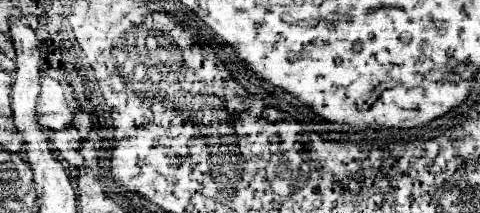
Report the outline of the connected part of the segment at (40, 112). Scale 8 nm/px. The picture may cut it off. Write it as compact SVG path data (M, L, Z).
M46 77L42 79L42 91L36 103L36 119L46 129L64 129L64 125L72 123L74 103L66 101L66 89L58 81Z

